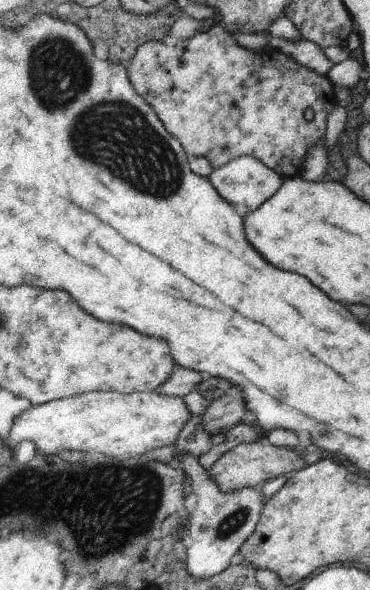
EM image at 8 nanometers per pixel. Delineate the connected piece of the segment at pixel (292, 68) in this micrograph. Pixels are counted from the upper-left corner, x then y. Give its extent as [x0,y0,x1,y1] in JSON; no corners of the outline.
[126,18,337,178]

